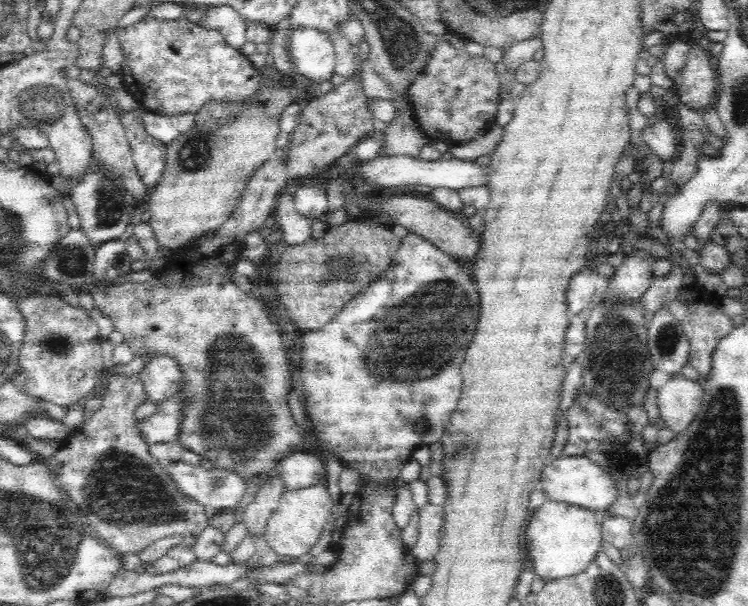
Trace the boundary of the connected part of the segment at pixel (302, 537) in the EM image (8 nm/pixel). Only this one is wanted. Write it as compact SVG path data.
M321 482L315 486L285 492L280 505L267 522L264 541L280 556L306 560L308 552L323 534L324 525L331 517L333 505L326 483Z

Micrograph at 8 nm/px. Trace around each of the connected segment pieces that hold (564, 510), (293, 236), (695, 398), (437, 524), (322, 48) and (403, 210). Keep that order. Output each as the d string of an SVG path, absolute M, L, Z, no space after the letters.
M548 501L538 510L533 512L532 518L528 522L528 530L525 533L525 554L526 562L534 569L536 576L547 581L556 578L568 578L580 571L586 570L586 566L592 562L596 552L602 548L602 528L595 518L595 511L582 509L567 503L554 503Z
M288 192L283 195L279 194L273 213L283 232L281 244L298 246L311 238L313 219L306 219L298 214L293 197Z
M676 373L657 390L660 418L674 434L682 434L700 410L704 389L702 382Z
M428 504L418 510L420 535L409 552L418 563L431 560L440 550L440 536L444 532L444 509L440 506Z
M300 27L292 29L288 55L300 76L319 84L331 80L335 69L335 51L327 32Z
M414 192L394 194L382 202L383 213L410 233L425 238L454 259L474 260L481 249L481 233L472 230L464 217L446 211L438 203L419 198Z

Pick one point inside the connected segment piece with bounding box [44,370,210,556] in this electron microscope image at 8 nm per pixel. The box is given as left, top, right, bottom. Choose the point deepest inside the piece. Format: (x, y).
(105, 466)

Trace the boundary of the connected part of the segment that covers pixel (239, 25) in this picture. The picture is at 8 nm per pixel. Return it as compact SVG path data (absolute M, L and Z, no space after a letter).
M230 6L205 9L205 18L196 24L217 30L224 36L225 42L235 50L245 44L247 23Z

